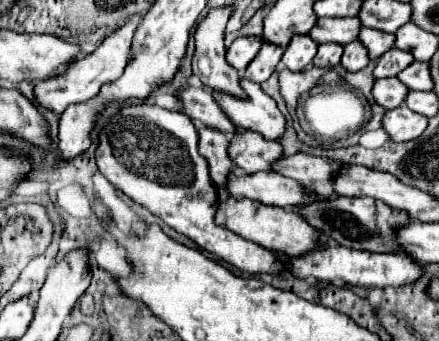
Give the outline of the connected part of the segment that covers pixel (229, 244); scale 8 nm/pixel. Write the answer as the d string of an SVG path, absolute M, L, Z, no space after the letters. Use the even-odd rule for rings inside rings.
M123 104L115 114L107 118L107 124L99 132L99 144L95 150L99 172L117 186L123 194L139 202L141 206L149 208L155 216L159 216L169 228L177 230L179 234L191 238L203 250L215 254L219 260L237 266L243 272L251 274L279 274L279 264L275 264L275 254L227 232L227 228L219 228L215 224L215 204L217 204L217 188L209 176L207 160L197 152L197 130L191 118L183 112L173 112L159 108L155 104Z

